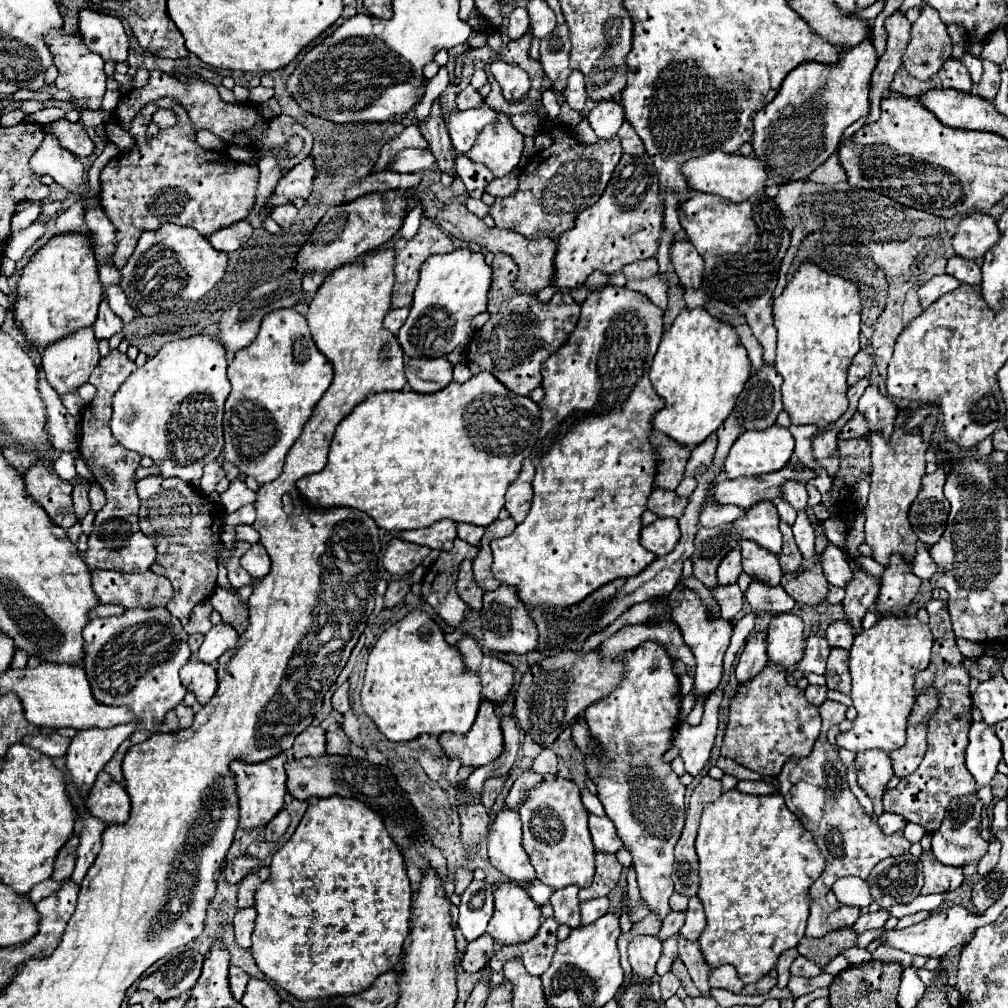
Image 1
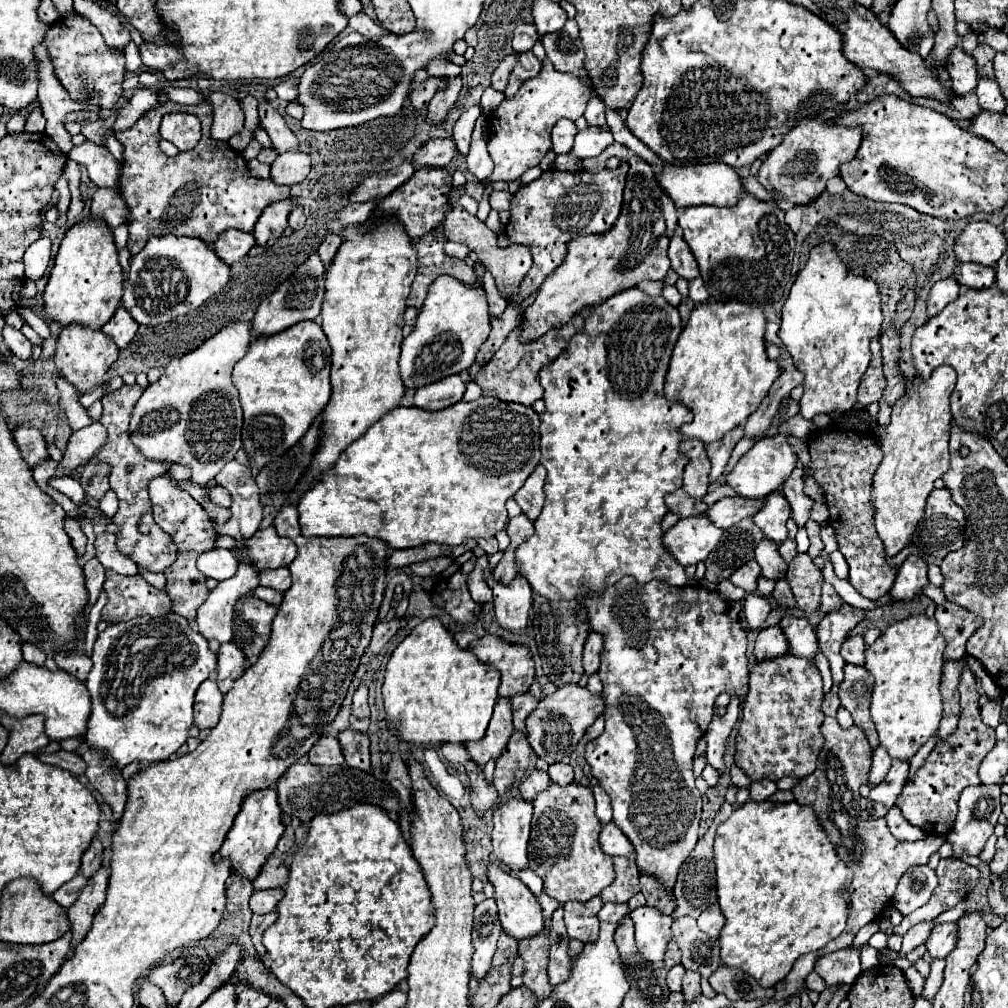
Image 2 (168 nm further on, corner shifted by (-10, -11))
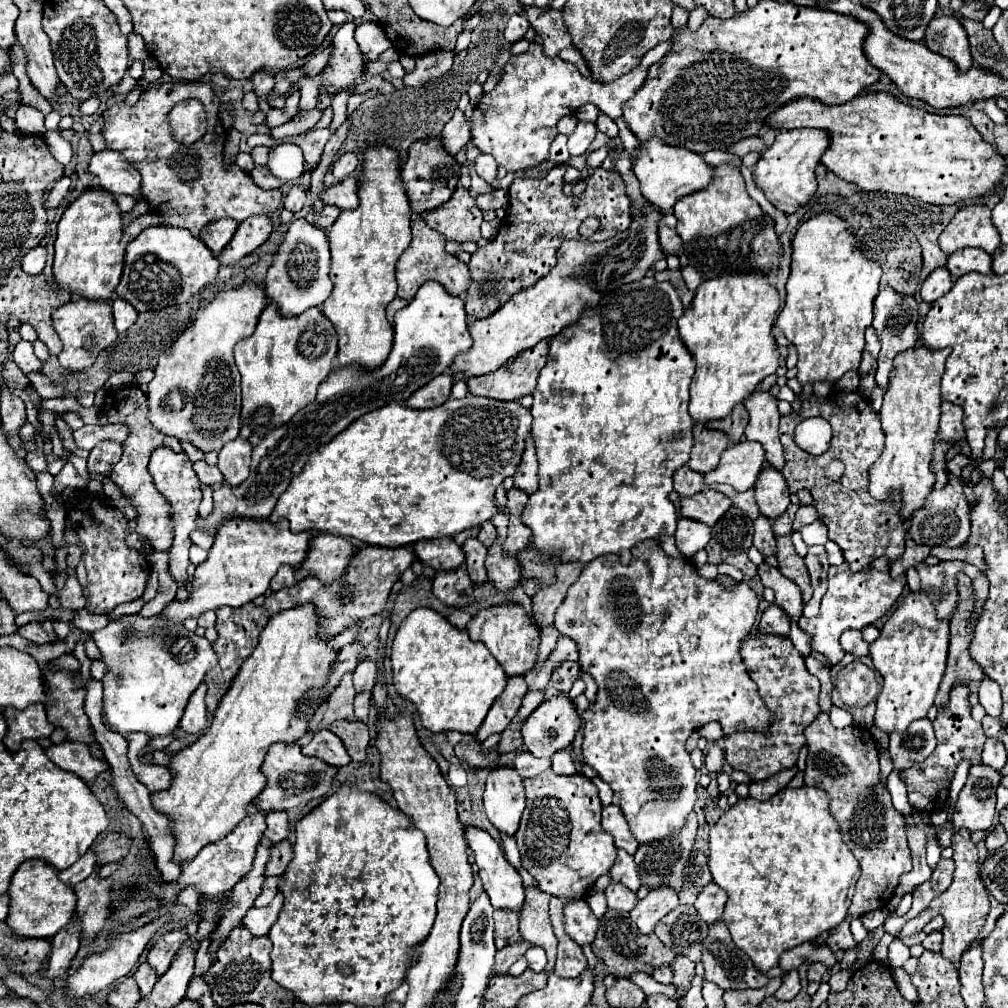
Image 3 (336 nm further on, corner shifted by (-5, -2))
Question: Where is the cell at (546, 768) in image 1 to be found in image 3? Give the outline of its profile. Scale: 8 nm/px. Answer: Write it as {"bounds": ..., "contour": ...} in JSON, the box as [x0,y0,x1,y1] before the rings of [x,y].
{"bounds":[551,750,577,776],"contour":[[[559,750],[559,752],[555,752],[553,754],[553,758],[551,758],[551,770],[555,772],[555,774],[567,774],[567,776],[571,776],[571,774],[575,774],[577,770],[575,770],[575,764],[573,764],[573,760],[571,760],[571,756],[569,756],[569,752],[565,752],[565,750]]]}

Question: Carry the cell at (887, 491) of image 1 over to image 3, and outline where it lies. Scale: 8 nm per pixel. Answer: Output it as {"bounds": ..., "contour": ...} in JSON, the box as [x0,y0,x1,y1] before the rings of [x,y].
{"bounds":[869,346,949,520],"contour":[[[921,346],[909,348],[899,354],[895,358],[895,372],[891,374],[891,384],[885,392],[883,408],[879,412],[885,434],[885,448],[869,470],[869,494],[879,502],[893,500],[895,494],[901,494],[899,516],[903,520],[907,520],[915,508],[923,506],[923,500],[935,484],[931,460],[943,402],[939,394],[939,384],[945,372],[945,360],[949,352],[949,348],[929,350]]]}

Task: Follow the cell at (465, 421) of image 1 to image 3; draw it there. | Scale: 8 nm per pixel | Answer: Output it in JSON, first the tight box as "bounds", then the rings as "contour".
{"bounds":[271,394,531,548],"contour":[[[467,394],[461,400],[449,398],[445,404],[437,406],[437,408],[429,408],[429,410],[415,410],[409,408],[405,404],[397,404],[391,402],[387,406],[383,406],[381,410],[373,410],[369,414],[363,414],[361,418],[357,418],[351,426],[347,426],[347,430],[339,432],[339,436],[335,436],[331,442],[327,442],[325,446],[317,448],[311,452],[303,472],[299,476],[295,476],[287,488],[287,492],[283,492],[279,496],[279,502],[275,504],[275,510],[271,514],[273,522],[277,522],[279,516],[289,520],[289,528],[293,532],[331,532],[331,534],[339,534],[339,536],[349,536],[349,538],[357,538],[365,544],[375,544],[375,546],[385,546],[385,548],[399,548],[405,544],[413,544],[419,540],[433,540],[433,538],[445,538],[445,536],[455,536],[457,532],[483,524],[487,520],[491,520],[497,514],[497,506],[495,506],[495,490],[497,486],[507,478],[513,476],[521,456],[523,456],[523,446],[525,446],[525,438],[531,432],[531,410],[521,406],[519,402],[499,402],[493,398],[479,398],[473,394]]]}

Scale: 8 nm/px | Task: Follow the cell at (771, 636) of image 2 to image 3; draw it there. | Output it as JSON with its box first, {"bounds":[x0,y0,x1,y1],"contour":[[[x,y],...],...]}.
{"bounds":[757,604,789,636],"contour":[[[771,604],[763,616],[761,616],[761,622],[759,622],[759,628],[757,632],[759,634],[777,634],[777,636],[787,636],[789,634],[789,618],[787,614],[777,606],[777,604]]]}

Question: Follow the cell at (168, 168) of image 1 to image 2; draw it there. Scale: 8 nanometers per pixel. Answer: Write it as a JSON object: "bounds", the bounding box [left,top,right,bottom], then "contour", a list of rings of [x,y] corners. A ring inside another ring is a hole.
{"bounds":[114,99,290,255],"contour":[[[202,99],[198,105],[162,103],[152,107],[130,129],[116,131],[114,137],[124,149],[120,195],[126,199],[130,215],[128,229],[130,253],[136,255],[152,235],[188,235],[198,237],[204,243],[214,243],[220,231],[240,229],[250,233],[262,211],[274,203],[290,197],[290,187],[280,187],[272,179],[256,179],[246,167],[242,153],[234,151],[226,141],[214,141],[210,137],[212,105]],[[186,111],[202,121],[202,141],[186,153],[168,157],[160,151],[160,121],[166,113]]]}

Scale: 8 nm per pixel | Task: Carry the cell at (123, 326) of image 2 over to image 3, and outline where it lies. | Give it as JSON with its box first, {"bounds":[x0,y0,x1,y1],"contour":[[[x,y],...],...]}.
{"bounds":[111,298,137,332],"contour":[[[113,298],[111,308],[113,308],[113,318],[115,318],[117,332],[125,332],[129,326],[135,324],[137,310],[129,302],[123,302],[123,298]]]}

